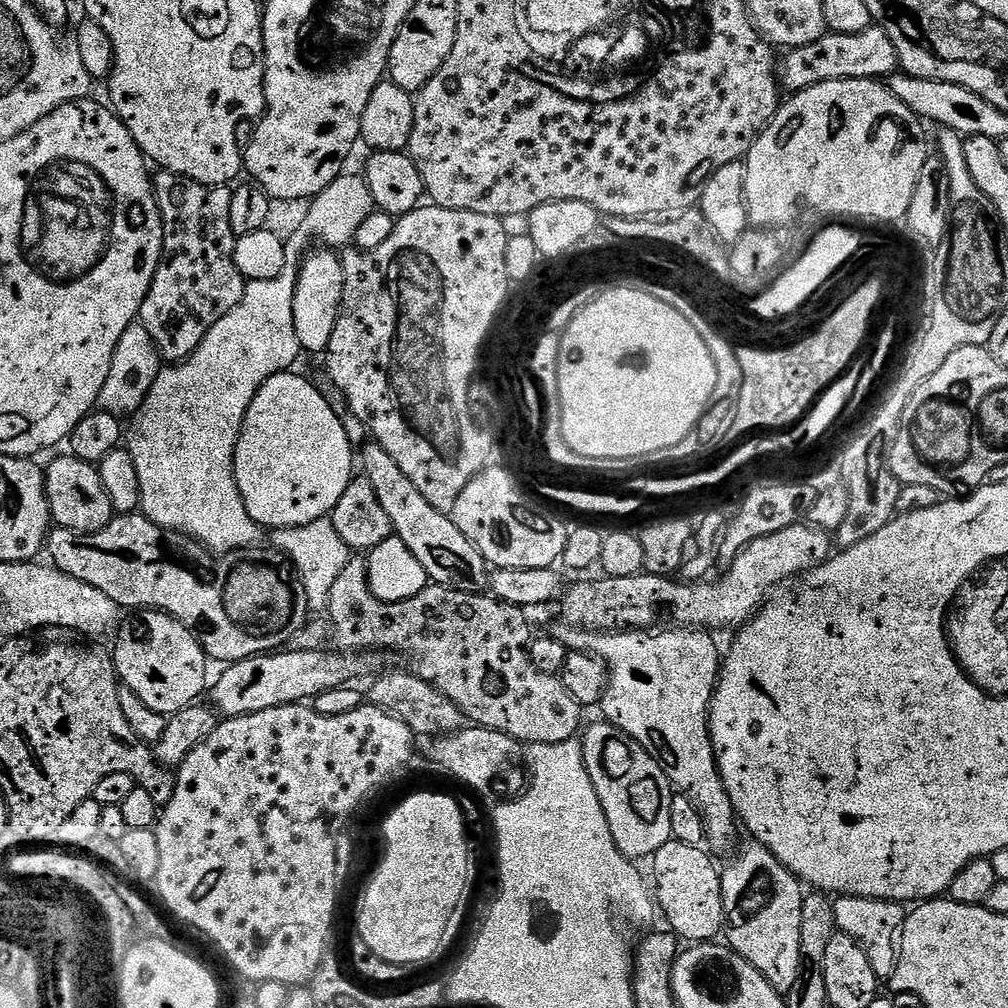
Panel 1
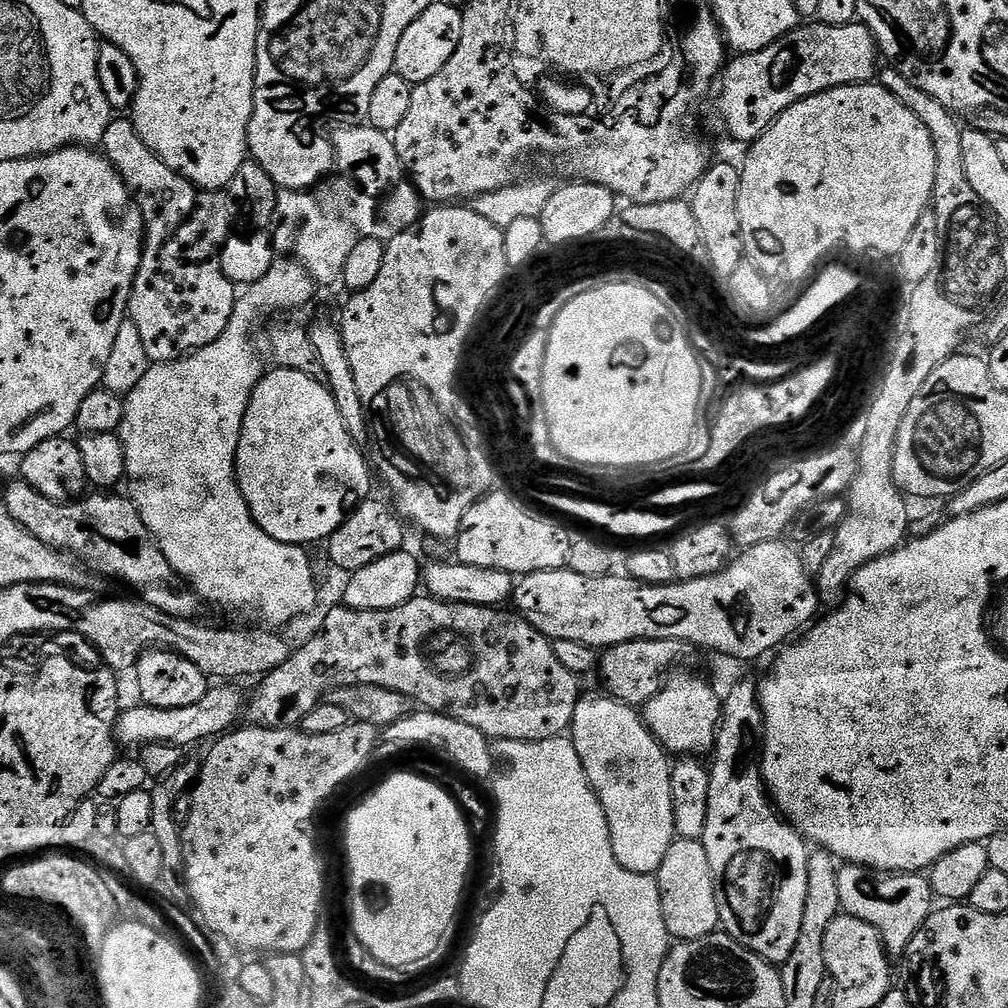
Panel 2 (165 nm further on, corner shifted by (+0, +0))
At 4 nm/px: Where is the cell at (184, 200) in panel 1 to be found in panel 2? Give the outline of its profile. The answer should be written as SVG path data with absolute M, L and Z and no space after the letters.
M131 119L111 120L102 151L118 170L144 219L144 253L134 278L127 319L138 326L151 363L180 360L198 348L210 346L234 314L238 288L220 269L224 243L234 228L230 201L223 191L198 188L170 170L142 142Z

